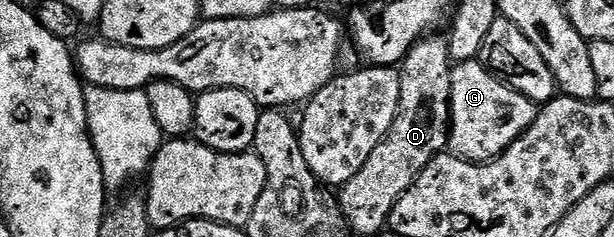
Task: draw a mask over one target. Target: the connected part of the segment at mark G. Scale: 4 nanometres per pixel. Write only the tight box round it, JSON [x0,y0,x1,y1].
[449,60,539,161]

